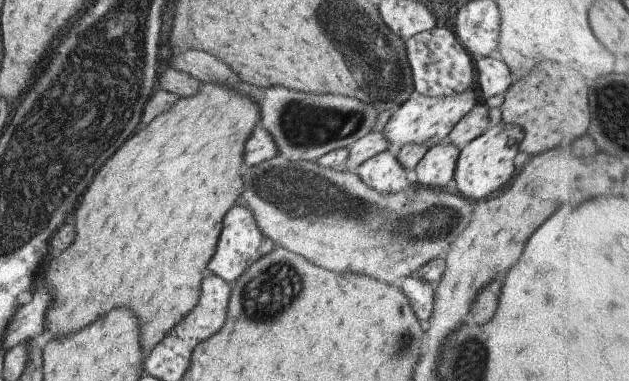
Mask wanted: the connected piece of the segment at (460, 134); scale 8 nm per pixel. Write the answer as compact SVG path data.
M477 103L450 129L450 132L440 142L450 143L461 149L488 129L488 108L485 103Z

